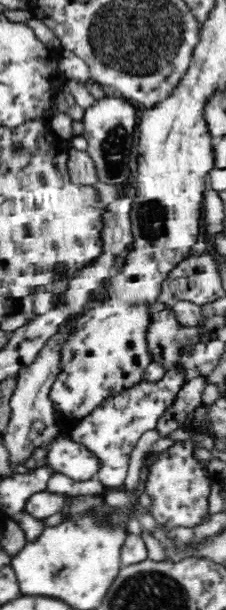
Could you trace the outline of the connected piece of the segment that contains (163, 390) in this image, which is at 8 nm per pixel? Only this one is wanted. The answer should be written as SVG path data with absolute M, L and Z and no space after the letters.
M170 371L156 382L141 379L118 394L107 396L105 401L84 415L77 425L70 429L71 438L84 444L95 455L95 459L98 459L96 474L105 489L116 489L123 485L132 449L146 431L156 427L158 417L174 402L183 385L179 371Z

